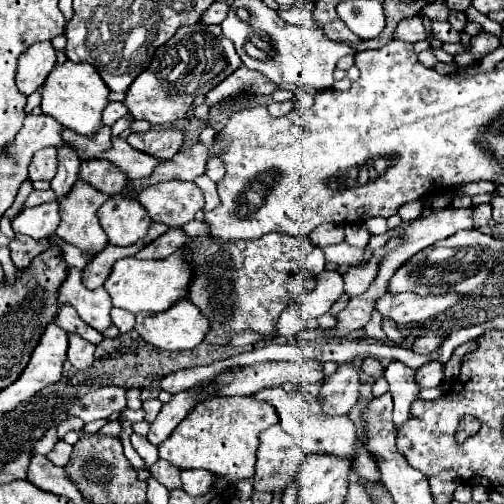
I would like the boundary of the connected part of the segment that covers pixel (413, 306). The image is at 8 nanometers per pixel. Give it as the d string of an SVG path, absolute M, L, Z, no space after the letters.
M412 292L402 294L384 294L376 302L376 310L382 318L392 320L398 326L418 324L428 318L434 318L440 312L446 312L460 300L460 294L444 294L444 296L418 296Z

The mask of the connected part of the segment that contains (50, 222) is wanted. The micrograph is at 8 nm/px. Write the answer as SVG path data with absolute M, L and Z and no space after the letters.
M48 202L36 208L26 208L12 220L12 228L16 234L26 234L34 240L44 240L46 236L54 234L60 224L58 202Z

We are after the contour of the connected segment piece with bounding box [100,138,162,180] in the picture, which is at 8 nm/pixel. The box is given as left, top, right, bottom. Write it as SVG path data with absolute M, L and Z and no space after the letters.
M112 138L112 148L106 150L104 154L100 154L100 160L108 160L114 166L118 166L128 180L136 180L136 178L146 178L148 174L152 174L152 170L162 164L158 158L148 156L144 152L134 150L126 140L122 138Z

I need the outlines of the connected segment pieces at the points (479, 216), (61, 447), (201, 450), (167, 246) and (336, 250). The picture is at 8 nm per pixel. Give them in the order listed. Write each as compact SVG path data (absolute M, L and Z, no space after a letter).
M490 204L474 206L474 222L476 222L476 226L488 226L490 220L492 220L492 206Z
M60 440L60 442L46 454L46 458L48 458L54 466L66 466L68 460L70 460L70 454L72 454L72 446L66 444L64 440Z
M220 396L206 402L200 402L188 414L174 434L168 436L164 444L158 446L160 458L168 460L180 470L202 468L214 476L224 476L228 484L236 484L244 478L254 476L258 434L278 422L276 410L266 402L256 402L250 396Z
M170 228L166 234L162 234L160 238L156 238L154 242L150 242L148 246L144 246L136 258L144 258L144 260L160 260L160 258L168 258L172 252L176 252L184 242L188 240L188 236L180 230L180 228Z
M340 242L334 246L326 246L324 248L324 256L326 262L334 262L334 264L346 264L346 266L356 266L356 262L362 258L362 250L350 246L348 242Z

